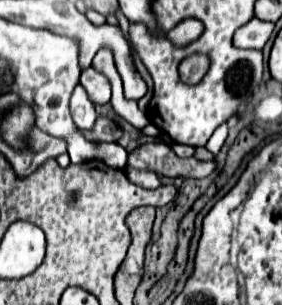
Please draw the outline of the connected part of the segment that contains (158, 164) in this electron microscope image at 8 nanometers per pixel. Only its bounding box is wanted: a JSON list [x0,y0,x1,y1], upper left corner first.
[126,143,214,177]

